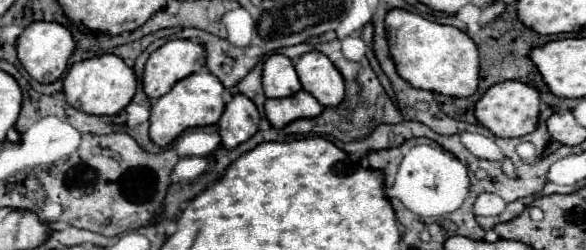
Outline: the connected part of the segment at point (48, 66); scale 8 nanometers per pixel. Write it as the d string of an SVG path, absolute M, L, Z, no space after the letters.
M36 21L30 23L28 27L22 29L18 41L16 41L16 53L24 69L32 79L38 83L52 83L62 77L62 73L68 67L68 59L74 51L74 39L70 31L58 23L46 23L46 21Z

